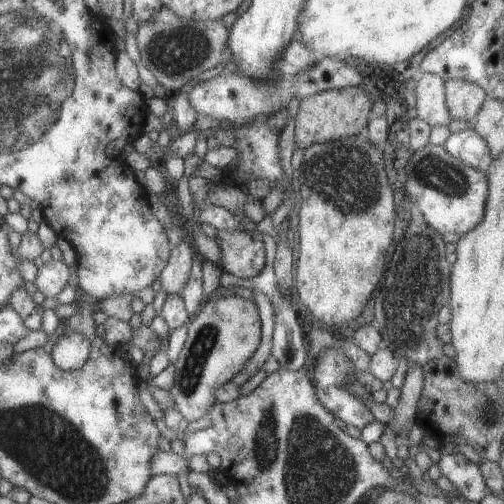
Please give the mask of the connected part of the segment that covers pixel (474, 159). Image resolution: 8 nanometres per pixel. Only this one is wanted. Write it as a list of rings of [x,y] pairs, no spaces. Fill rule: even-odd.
[[[475,129],[451,132],[443,147],[456,160],[460,160],[484,174],[494,170],[492,152],[488,148],[488,143]]]

